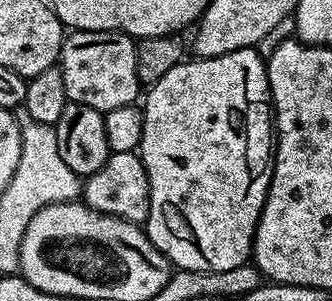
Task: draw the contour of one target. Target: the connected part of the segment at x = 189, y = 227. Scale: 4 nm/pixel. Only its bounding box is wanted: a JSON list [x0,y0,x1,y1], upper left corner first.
[140,48,276,272]

